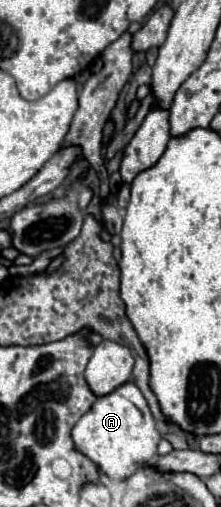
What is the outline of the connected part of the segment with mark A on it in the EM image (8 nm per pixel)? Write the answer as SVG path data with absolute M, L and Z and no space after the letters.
M126 381L112 393L96 399L92 409L74 425L72 439L76 449L90 457L110 479L124 479L138 467L154 461L156 447L162 437L138 385L134 381Z

